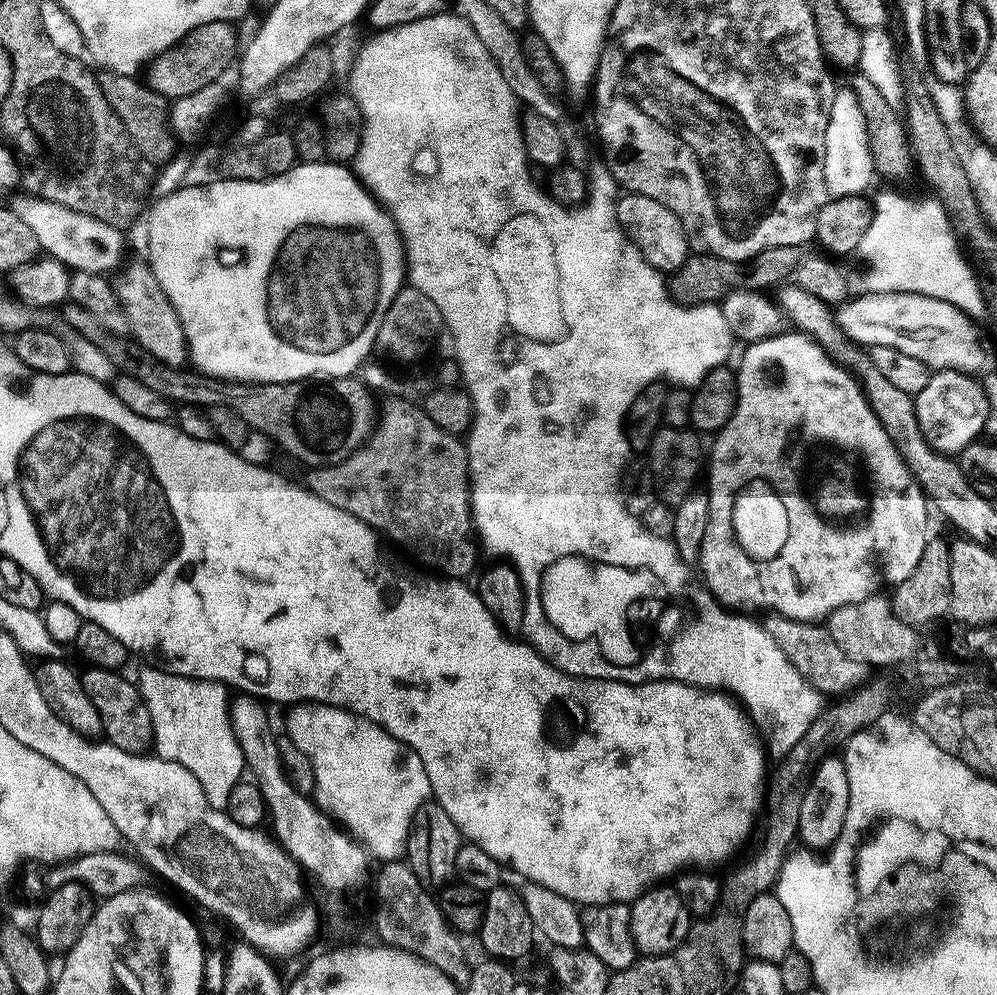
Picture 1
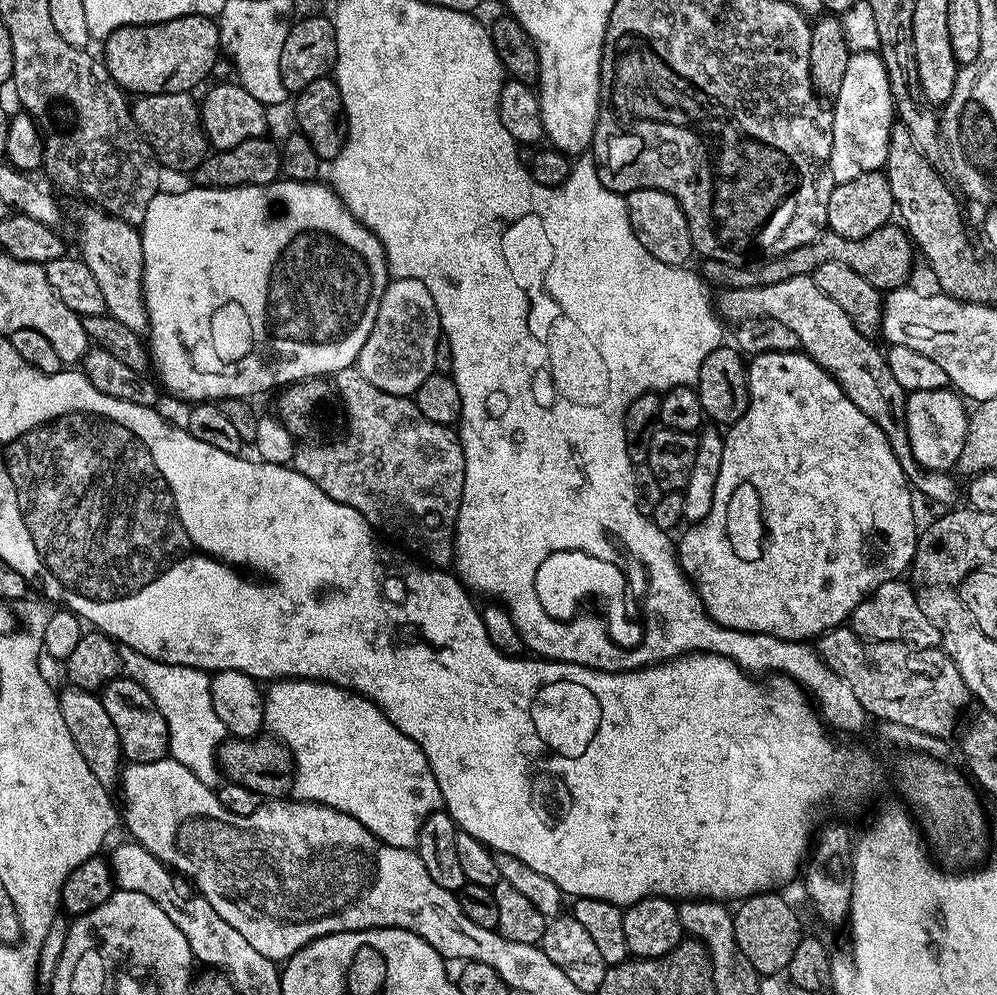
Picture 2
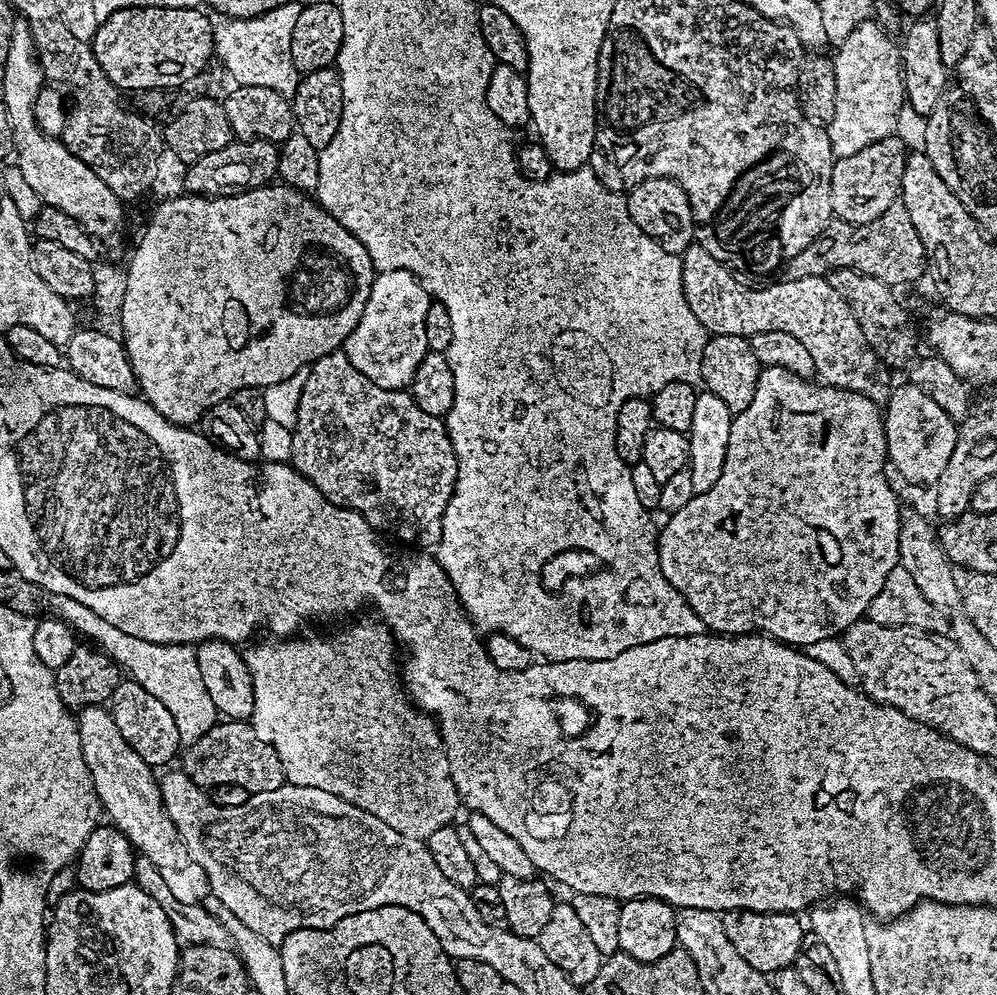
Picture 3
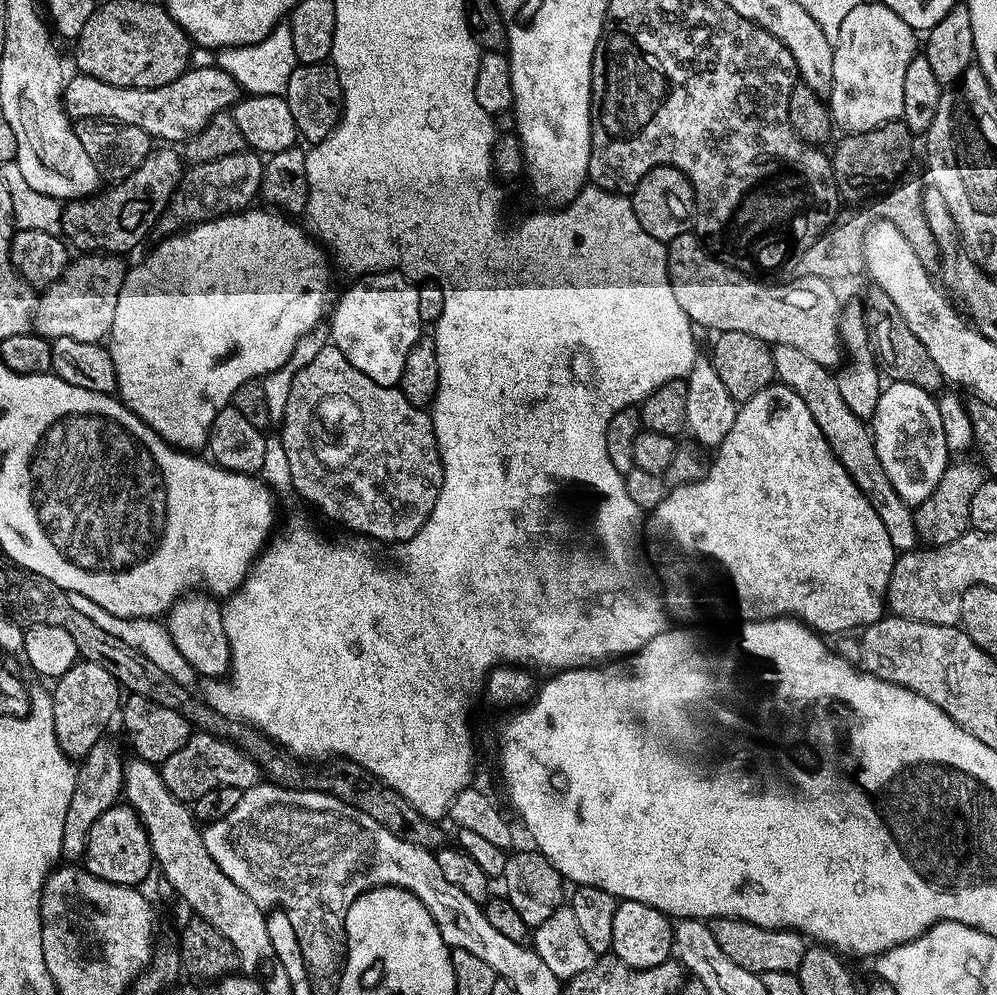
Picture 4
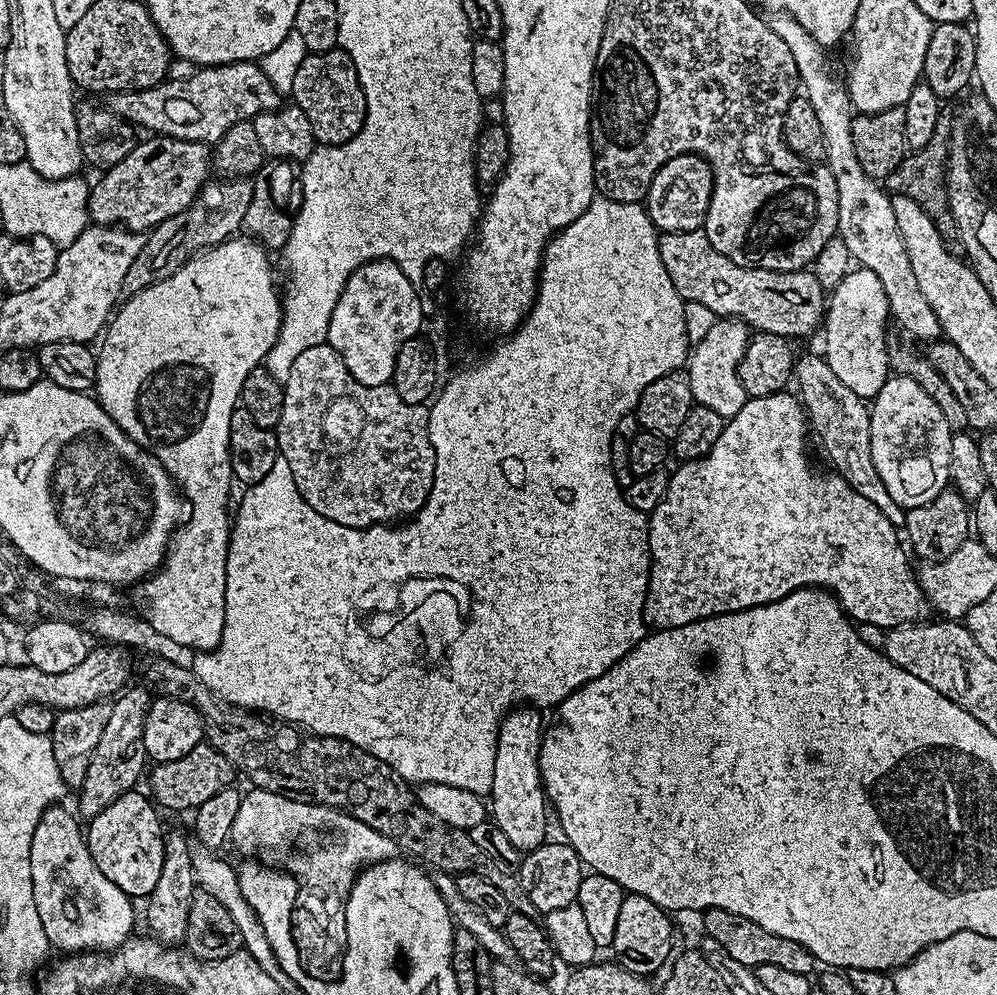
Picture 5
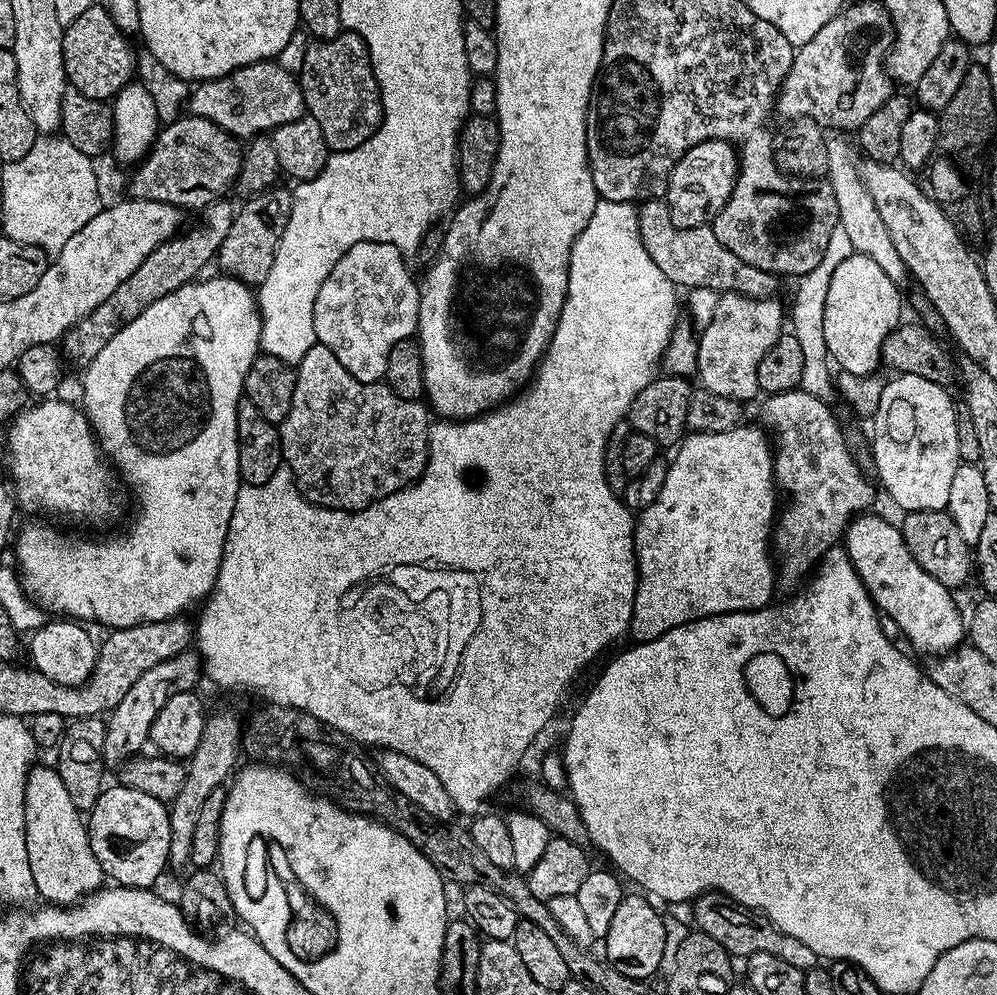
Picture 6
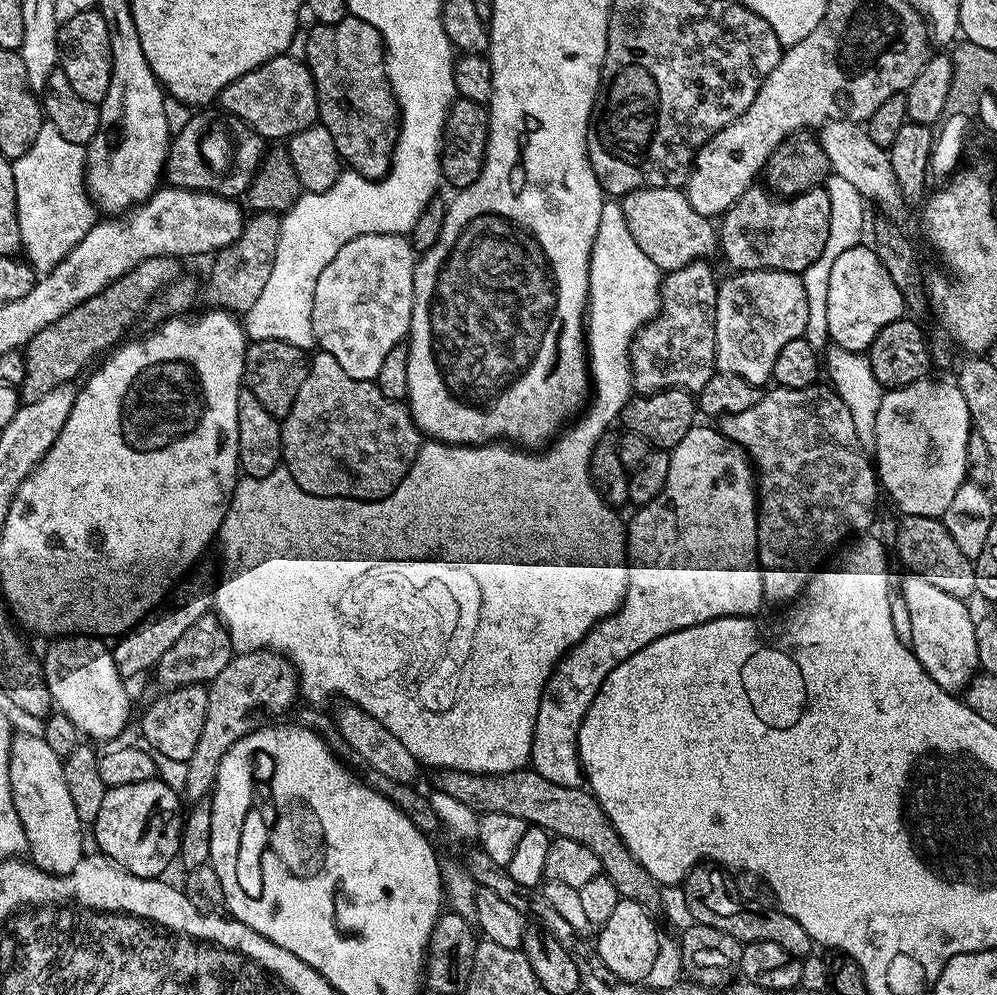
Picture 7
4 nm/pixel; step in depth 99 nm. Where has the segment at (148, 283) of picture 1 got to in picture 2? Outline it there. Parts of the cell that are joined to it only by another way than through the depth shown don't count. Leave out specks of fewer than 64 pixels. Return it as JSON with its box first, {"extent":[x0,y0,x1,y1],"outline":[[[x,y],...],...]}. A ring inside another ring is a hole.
{"extent":[79,206,148,334],"outline":[[[84,206],[80,212],[79,259],[90,266],[90,274],[102,290],[107,315],[113,316],[122,326],[144,334],[148,330],[148,311],[144,301],[144,251],[141,229],[127,224],[117,216],[104,212],[95,206]]]}

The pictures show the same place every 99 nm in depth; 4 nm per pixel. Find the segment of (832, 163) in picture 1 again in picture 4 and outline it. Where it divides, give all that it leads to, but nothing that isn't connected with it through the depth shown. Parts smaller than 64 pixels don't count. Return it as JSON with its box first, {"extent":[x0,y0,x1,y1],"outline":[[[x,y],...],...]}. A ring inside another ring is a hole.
{"extent":[826,2,918,133],"outline":[[[862,2],[846,14],[840,33],[834,42],[834,78],[832,90],[826,97],[832,123],[845,133],[864,132],[880,127],[891,120],[899,120],[904,115],[902,106],[902,85],[906,79],[906,66],[910,66],[913,56],[918,52],[918,36],[894,10],[882,2],[868,4]]]}

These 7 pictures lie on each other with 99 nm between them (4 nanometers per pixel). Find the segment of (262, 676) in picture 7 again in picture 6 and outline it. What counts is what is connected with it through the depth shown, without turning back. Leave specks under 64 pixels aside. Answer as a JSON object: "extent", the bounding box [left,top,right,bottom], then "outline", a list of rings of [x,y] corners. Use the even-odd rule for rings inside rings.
{"extent":[168,712,242,869],"outline":[[[228,712],[218,713],[213,720],[212,717],[205,719],[204,729],[202,730],[202,742],[198,742],[194,754],[187,757],[184,785],[182,790],[178,790],[176,797],[170,801],[168,810],[168,817],[170,818],[170,854],[168,855],[168,863],[173,869],[189,863],[190,845],[194,842],[194,829],[198,827],[198,817],[202,815],[202,802],[206,802],[206,798],[210,798],[215,792],[221,791],[229,783],[230,777],[237,771],[238,763],[236,764],[236,759],[239,756],[242,756],[241,721],[239,724]]]}

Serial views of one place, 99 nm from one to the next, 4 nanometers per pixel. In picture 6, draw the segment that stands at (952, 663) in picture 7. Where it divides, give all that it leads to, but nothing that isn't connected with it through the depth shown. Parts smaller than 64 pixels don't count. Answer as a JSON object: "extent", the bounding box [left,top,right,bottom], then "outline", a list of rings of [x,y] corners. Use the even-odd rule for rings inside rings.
{"extent":[846,514,966,657],"outline":[[[861,514],[848,525],[846,555],[860,575],[860,580],[868,591],[868,596],[873,604],[885,617],[888,615],[900,627],[901,634],[918,651],[929,652],[929,657],[942,656],[946,652],[953,652],[956,648],[961,647],[966,636],[966,620],[963,615],[960,617],[960,608],[956,605],[955,598],[952,597],[955,596],[953,589],[942,586],[942,582],[938,582],[938,578],[926,574],[926,570],[922,570],[922,566],[918,566],[914,554],[910,554],[910,550],[906,546],[903,531],[897,525],[895,528],[890,521],[872,515]]]}

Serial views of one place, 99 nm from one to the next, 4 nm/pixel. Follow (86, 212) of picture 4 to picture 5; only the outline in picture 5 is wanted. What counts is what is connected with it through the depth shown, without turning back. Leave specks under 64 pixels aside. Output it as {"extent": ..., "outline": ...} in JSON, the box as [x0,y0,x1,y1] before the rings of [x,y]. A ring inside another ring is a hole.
{"extent":[88,134,213,233],"outline":[[[152,134],[149,140],[141,139],[122,162],[107,169],[97,184],[91,185],[88,193],[88,214],[91,223],[96,226],[123,226],[129,232],[147,233],[161,224],[166,218],[174,218],[182,210],[189,208],[196,201],[196,195],[209,183],[208,171],[213,171],[213,153],[209,145],[193,140],[179,140],[173,136]]]}

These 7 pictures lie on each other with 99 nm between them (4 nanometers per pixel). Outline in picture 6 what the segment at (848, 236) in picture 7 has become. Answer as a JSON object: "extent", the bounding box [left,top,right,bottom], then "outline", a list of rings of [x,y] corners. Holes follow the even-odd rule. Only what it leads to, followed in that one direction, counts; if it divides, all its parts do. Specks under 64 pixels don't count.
{"extent":[790,227,852,401],"outline":[[[837,227],[834,234],[830,234],[830,242],[822,254],[822,262],[814,266],[806,275],[799,277],[800,289],[790,304],[790,335],[798,338],[798,346],[802,349],[802,382],[803,391],[814,394],[819,400],[831,401],[834,396],[834,372],[828,369],[830,364],[830,349],[824,319],[826,318],[826,290],[830,290],[830,277],[834,270],[838,270],[838,262],[852,253],[850,238],[846,238],[846,230]]]}

